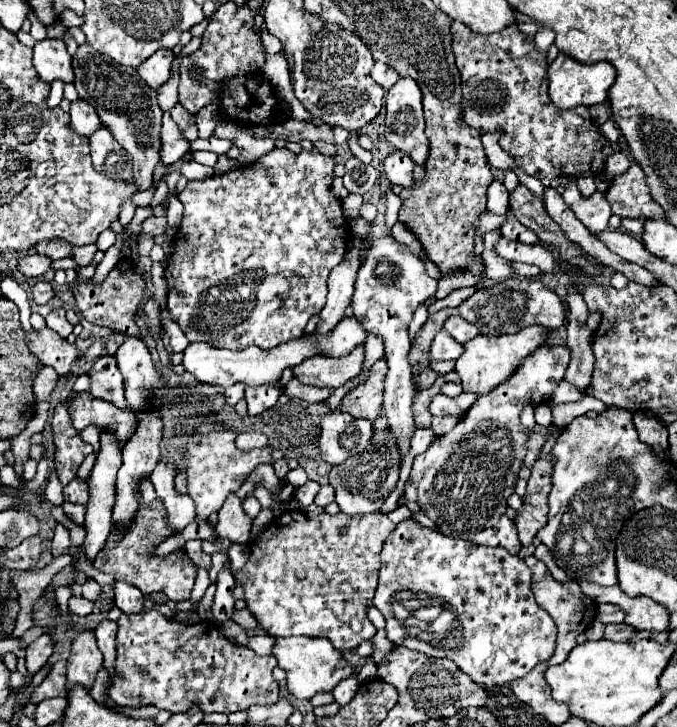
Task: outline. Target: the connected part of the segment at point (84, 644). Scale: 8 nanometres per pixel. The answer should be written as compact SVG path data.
M82 631L72 643L72 655L68 659L68 673L66 673L66 691L74 689L76 685L90 691L96 673L100 669L102 669L102 657L96 645L96 637L92 631Z

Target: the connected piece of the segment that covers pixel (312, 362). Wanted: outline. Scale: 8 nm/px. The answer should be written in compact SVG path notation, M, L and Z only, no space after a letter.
M364 347L354 349L348 357L334 359L334 357L310 357L302 361L302 365L292 369L292 375L312 387L330 387L338 389L352 377L356 377L362 371L362 359L364 359Z

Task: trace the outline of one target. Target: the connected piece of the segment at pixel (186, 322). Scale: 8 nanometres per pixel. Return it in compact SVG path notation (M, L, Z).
M272 149L270 153L262 155L252 165L238 167L234 171L212 175L202 181L188 181L186 189L178 195L184 205L184 219L176 233L174 253L168 261L166 281L168 281L168 313L184 331L188 341L204 341L216 349L230 349L230 351L244 351L246 347L260 347L260 349L274 349L280 343L300 339L304 335L304 327L312 315L318 315L326 305L328 293L328 275L330 271L344 259L344 253L350 243L350 227L342 215L342 205L332 193L332 179L334 179L334 159L322 155L318 149L302 151L294 155L288 149Z

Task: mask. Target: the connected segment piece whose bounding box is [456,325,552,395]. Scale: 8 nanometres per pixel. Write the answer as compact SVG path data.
M530 325L514 335L480 335L464 345L462 357L456 361L456 373L462 379L462 387L466 393L476 393L476 395L486 395L494 391L498 385L508 381L516 373L516 369L522 365L522 361L546 345L552 329L546 329L542 325Z

